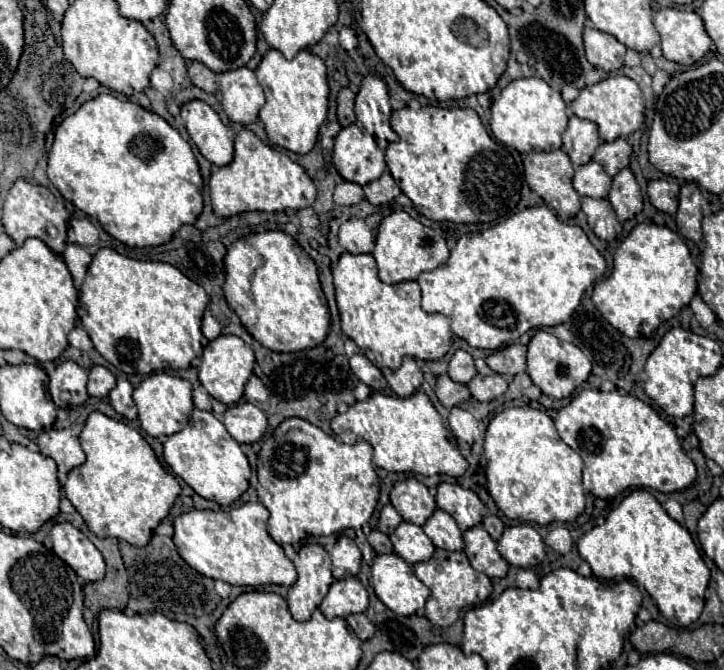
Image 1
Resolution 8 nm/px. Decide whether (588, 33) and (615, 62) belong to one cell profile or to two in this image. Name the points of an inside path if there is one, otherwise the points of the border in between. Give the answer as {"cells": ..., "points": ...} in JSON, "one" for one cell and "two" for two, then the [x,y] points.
{"cells":"one","points":[[600,48]]}

